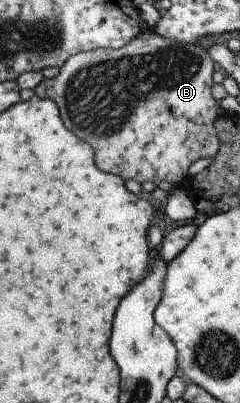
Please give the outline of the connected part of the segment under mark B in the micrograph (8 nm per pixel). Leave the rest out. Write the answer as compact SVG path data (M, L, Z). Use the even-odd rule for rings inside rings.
M152 34L148 39L141 39L139 36L131 38L129 43L123 47L112 50L111 48L97 48L93 51L79 52L72 55L59 68L57 75L52 78L43 78L32 90L35 98L40 100L51 100L58 107L61 121L63 125L75 133L77 137L81 137L87 145L91 145L91 149L95 151L95 165L101 171L107 171L120 177L122 180L133 179L139 184L142 181L167 181L180 186L186 176L187 167L190 163L195 163L197 159L204 157L213 158L218 152L218 135L214 128L214 121L218 115L218 101L211 95L211 74L213 71L213 60L209 57L207 51L196 44L176 42L172 39Z

